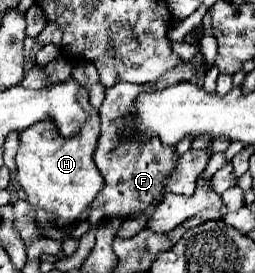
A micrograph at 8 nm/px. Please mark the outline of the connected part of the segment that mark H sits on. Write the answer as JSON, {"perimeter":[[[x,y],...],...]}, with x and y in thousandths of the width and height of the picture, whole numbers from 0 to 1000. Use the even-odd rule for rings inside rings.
{"perimeter":[[[333,341],[302,348],[302,370],[341,407],[349,436],[325,473],[278,502],[231,495],[200,436],[153,443],[75,487],[67,560],[67,656],[82,692],[106,707],[106,736],[129,766],[176,766],[224,788],[224,824],[278,824],[388,714],[404,692],[404,648],[365,597],[365,560],[388,516],[388,414],[357,392]]]}

